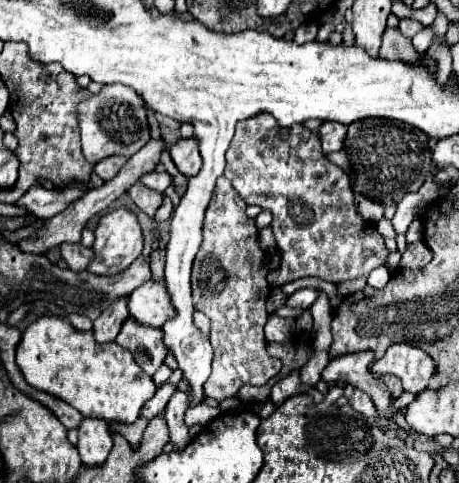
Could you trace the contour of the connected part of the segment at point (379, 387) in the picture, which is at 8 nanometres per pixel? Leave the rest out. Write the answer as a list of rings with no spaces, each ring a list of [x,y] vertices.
[[[361,351],[332,357],[330,363],[326,365],[326,369],[322,371],[322,379],[326,383],[336,383],[338,379],[344,379],[352,387],[366,391],[372,397],[378,413],[384,415],[386,419],[392,419],[398,411],[404,413],[406,409],[390,409],[394,399],[392,399],[388,387],[376,375],[372,375],[372,371],[370,371],[372,359],[374,359],[372,351],[370,353]]]

